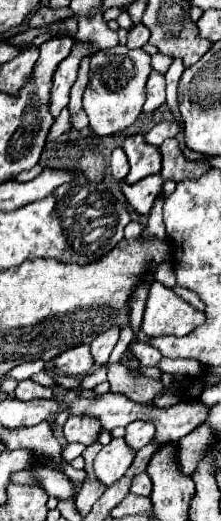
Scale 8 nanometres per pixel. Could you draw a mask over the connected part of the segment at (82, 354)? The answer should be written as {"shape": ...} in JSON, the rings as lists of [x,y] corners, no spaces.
{"shape":[[[77,345],[77,347],[61,353],[57,359],[53,359],[53,365],[63,375],[71,375],[71,377],[89,373],[93,369],[93,357],[89,353],[89,345]]]}

